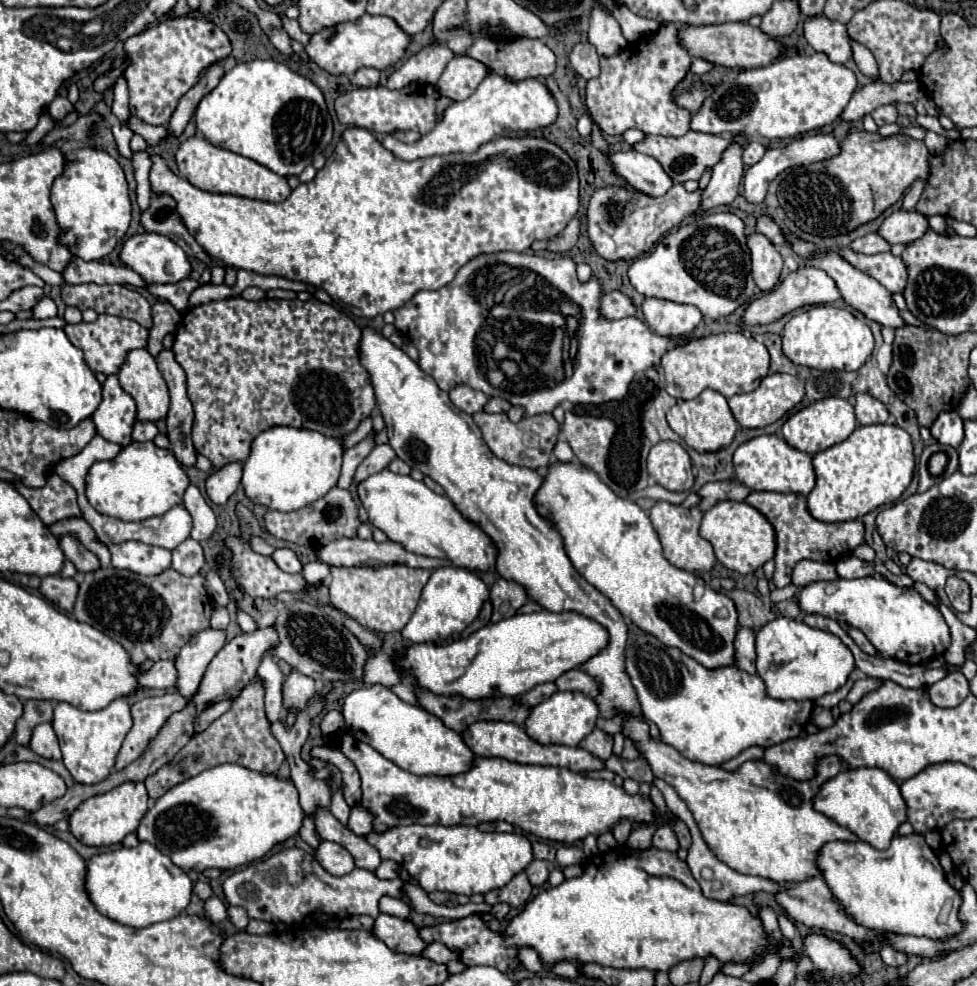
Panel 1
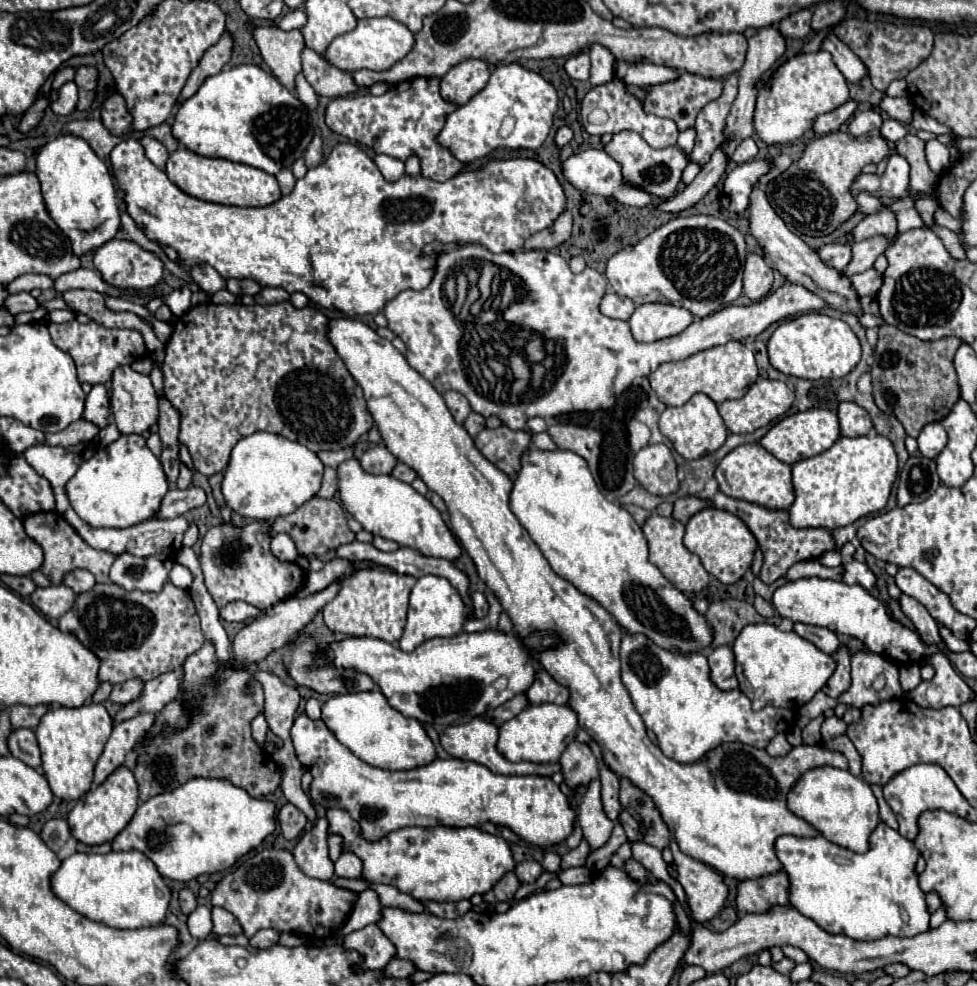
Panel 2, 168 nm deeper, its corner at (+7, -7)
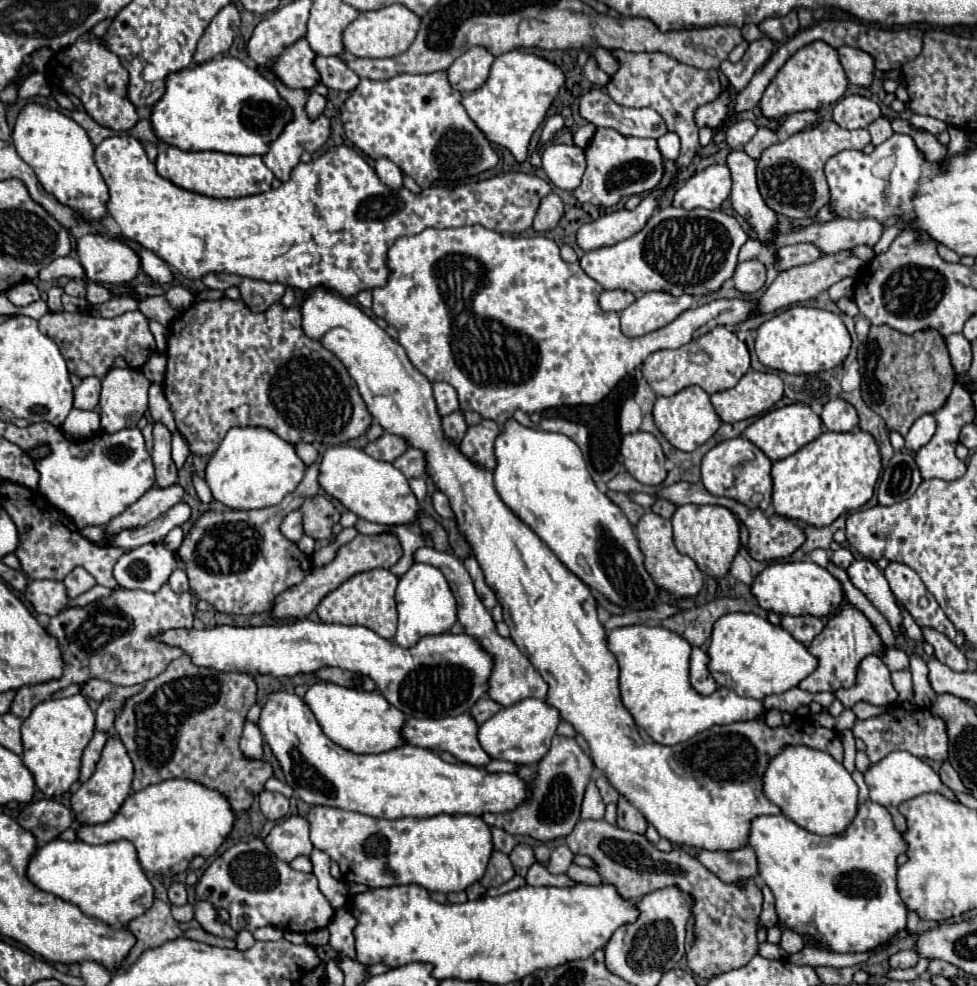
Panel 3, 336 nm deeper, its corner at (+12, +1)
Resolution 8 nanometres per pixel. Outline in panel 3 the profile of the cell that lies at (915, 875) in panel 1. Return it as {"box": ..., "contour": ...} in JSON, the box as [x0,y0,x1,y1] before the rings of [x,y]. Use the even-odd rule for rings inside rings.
{"box":[750,801,908,953],"contour":[[[866,801],[860,805],[856,819],[848,827],[844,837],[820,837],[790,821],[786,815],[764,815],[752,821],[750,829],[750,847],[758,855],[760,877],[772,889],[776,897],[776,911],[780,923],[796,933],[808,933],[814,939],[822,941],[824,947],[836,953],[860,953],[874,949],[888,939],[892,939],[898,931],[906,927],[908,907],[898,893],[898,855],[906,853],[908,843],[902,833],[896,831],[888,809],[874,801]]]}

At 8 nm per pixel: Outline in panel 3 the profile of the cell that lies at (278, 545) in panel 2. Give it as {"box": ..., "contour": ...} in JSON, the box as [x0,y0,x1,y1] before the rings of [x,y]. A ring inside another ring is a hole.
{"box":[280,511,304,541],"contour":[[[300,511],[288,513],[288,515],[284,517],[282,525],[280,525],[280,531],[282,531],[282,535],[284,535],[286,539],[298,541],[298,539],[302,537],[302,533],[304,533],[304,529],[302,529],[302,525],[300,525]]]}

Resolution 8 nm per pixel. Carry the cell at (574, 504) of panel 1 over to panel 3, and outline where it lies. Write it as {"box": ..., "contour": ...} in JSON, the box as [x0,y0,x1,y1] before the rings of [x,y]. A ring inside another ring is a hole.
{"box":[494,419,660,613],"contour":[[[510,419],[494,443],[494,453],[498,459],[494,469],[494,485],[500,499],[554,551],[554,555],[574,575],[578,575],[590,589],[600,591],[606,599],[620,605],[626,613],[652,609],[656,605],[660,589],[644,567],[644,555],[638,547],[638,539],[628,517],[618,505],[596,489],[580,447],[570,437],[562,433],[528,429]]]}

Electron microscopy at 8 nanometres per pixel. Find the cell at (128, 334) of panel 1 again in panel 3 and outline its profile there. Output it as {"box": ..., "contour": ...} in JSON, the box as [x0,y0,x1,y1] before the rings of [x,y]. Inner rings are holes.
{"box":[40,311,156,377],"contour":[[[130,311],[112,319],[102,319],[102,317],[90,317],[82,313],[46,313],[40,321],[40,331],[56,345],[60,345],[60,351],[64,353],[64,359],[68,363],[68,371],[78,377],[104,377],[110,371],[112,361],[122,355],[132,367],[140,367],[152,351],[156,351],[154,337],[148,329],[148,321],[140,311]],[[132,329],[134,329],[134,341],[132,341]]]}

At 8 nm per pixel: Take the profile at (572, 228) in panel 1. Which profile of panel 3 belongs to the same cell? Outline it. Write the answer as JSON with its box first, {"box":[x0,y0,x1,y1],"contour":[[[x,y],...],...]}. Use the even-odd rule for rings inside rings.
{"box":[534,193,564,233],"contour":[[[550,193],[548,197],[544,197],[544,201],[540,203],[540,209],[536,213],[536,219],[534,219],[534,231],[538,233],[544,233],[544,231],[550,231],[558,225],[560,217],[564,213],[564,205],[562,205],[562,199],[556,195],[556,193]]]}

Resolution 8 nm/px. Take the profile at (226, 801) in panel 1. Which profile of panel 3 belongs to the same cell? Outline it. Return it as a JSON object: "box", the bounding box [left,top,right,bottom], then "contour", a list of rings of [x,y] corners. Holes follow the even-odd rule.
{"box":[78,779,236,875],"contour":[[[168,779],[168,781],[162,781],[160,785],[150,785],[142,791],[128,795],[112,821],[100,823],[100,825],[80,825],[78,839],[84,843],[94,843],[94,845],[112,843],[120,839],[132,841],[138,851],[138,859],[144,871],[152,871],[160,875],[176,875],[176,873],[186,871],[194,857],[198,855],[202,855],[204,859],[212,857],[232,833],[234,821],[236,821],[236,813],[232,811],[230,801],[220,791],[208,789],[206,785],[196,783],[192,779]]]}

